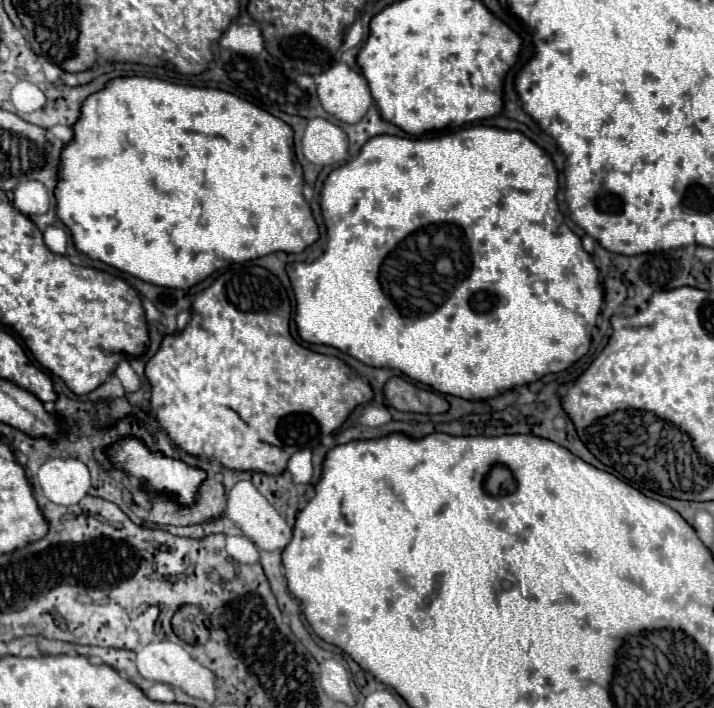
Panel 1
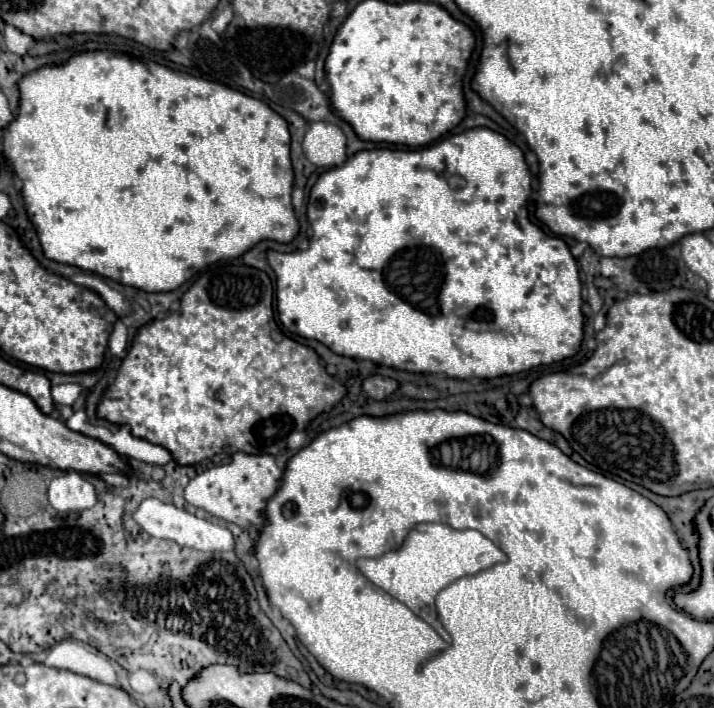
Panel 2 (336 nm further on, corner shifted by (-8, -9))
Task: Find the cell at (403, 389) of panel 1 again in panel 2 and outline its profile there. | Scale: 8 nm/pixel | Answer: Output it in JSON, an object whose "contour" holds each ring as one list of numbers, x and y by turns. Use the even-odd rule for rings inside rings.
{"contour":[[373,375,363,381,363,391,375,401,383,401,385,397,393,395,397,389,399,389,399,383,395,379,381,377,381,375]]}

